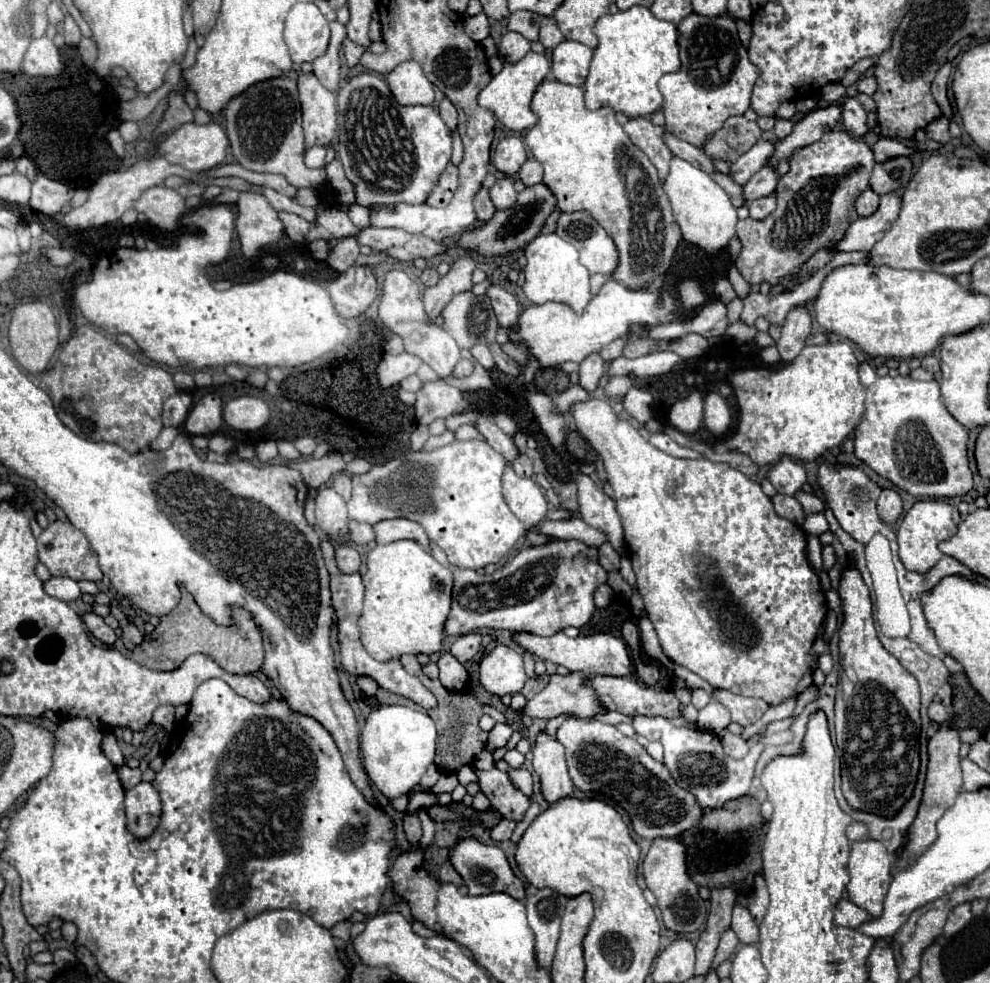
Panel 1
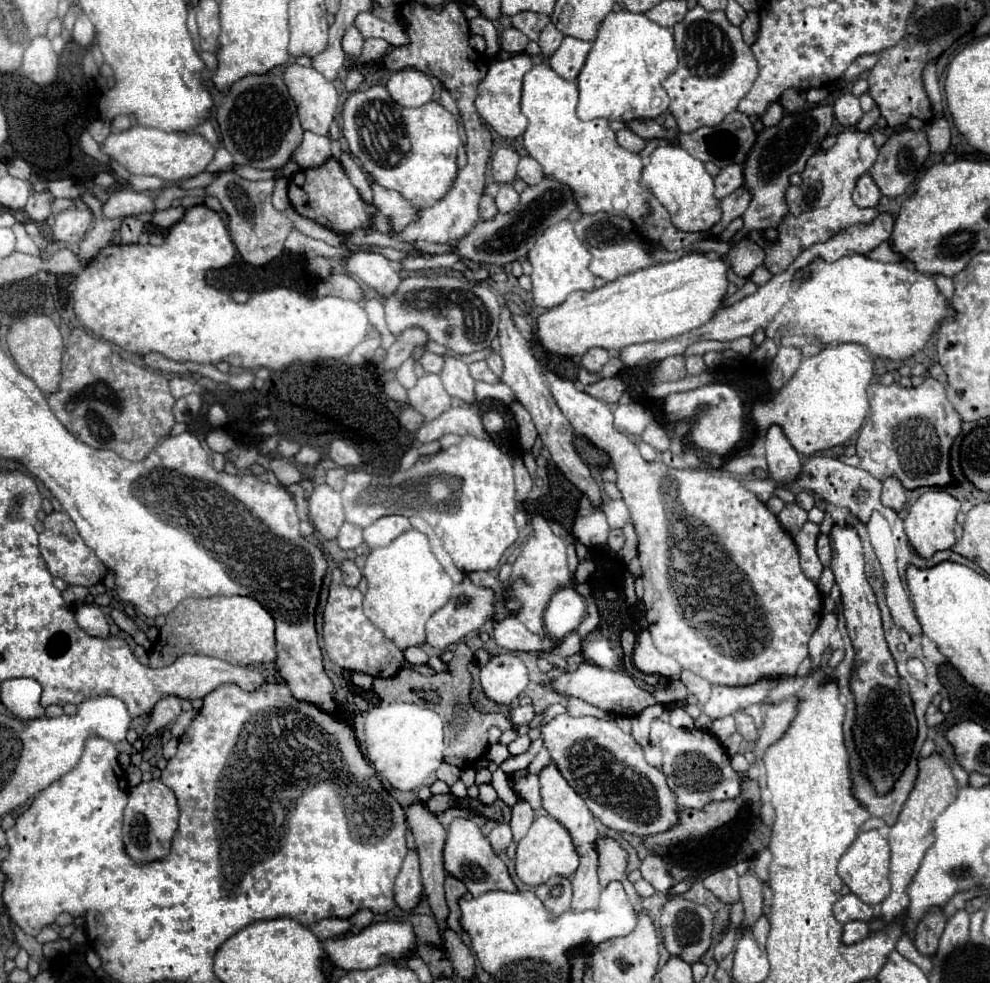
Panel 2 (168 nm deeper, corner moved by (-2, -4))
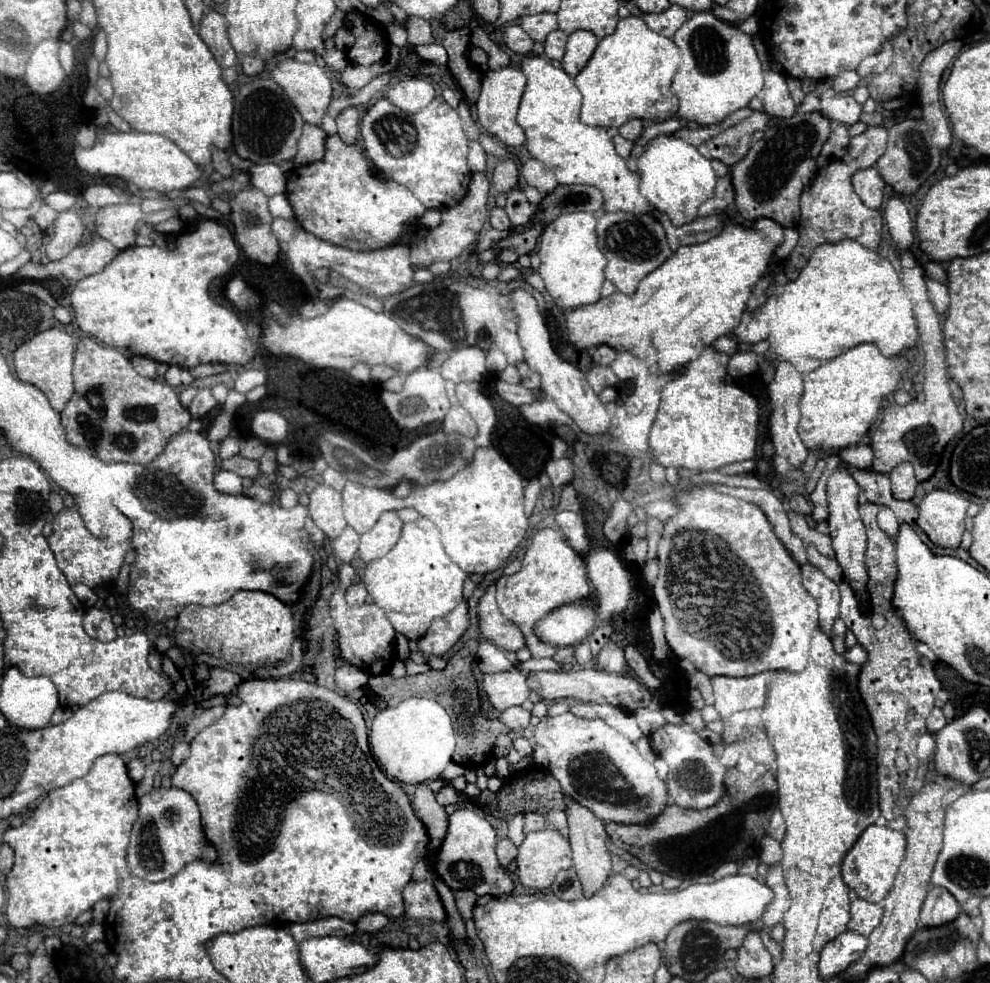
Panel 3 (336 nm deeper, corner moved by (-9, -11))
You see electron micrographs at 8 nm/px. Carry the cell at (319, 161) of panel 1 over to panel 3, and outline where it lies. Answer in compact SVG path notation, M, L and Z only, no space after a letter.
M306 124L304 132L298 140L298 154L294 158L296 166L304 166L304 164L312 164L324 158L326 152L326 132L320 126L312 126Z

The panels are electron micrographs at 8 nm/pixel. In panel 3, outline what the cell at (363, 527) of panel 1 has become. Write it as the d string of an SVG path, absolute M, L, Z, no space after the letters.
M344 528L344 532L332 540L332 550L340 562L352 562L358 552L360 534L356 534L352 528Z

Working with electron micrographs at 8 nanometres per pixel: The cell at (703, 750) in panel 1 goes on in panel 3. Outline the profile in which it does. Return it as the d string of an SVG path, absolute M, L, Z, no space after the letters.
M664 724L662 728L650 734L650 742L654 752L660 758L664 758L670 766L670 774L666 778L670 804L678 804L682 808L692 808L692 810L704 810L714 806L726 794L726 786L724 786L726 768L714 756L710 742L700 738L698 732L686 726Z

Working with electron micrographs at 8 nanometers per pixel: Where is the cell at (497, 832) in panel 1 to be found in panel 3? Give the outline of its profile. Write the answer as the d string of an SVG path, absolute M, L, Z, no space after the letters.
M508 838L498 840L498 844L496 844L496 856L498 856L498 860L500 860L500 864L504 868L516 858L516 854L518 854L518 848Z

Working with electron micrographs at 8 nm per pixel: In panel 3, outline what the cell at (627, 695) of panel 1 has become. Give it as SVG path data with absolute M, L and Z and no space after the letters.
M584 668L584 670L572 670L572 672L532 672L528 676L528 686L540 694L544 700L564 700L564 698L576 698L582 702L598 702L598 704L612 704L620 708L628 708L630 712L648 706L652 696L648 688L638 682L632 676L624 674L610 674L602 672L598 668Z

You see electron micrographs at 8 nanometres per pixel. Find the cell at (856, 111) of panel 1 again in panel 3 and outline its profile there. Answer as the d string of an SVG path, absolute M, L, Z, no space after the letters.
M834 96L824 100L824 108L822 112L830 118L836 120L844 126L852 126L860 120L862 114L862 106L852 98L852 96Z

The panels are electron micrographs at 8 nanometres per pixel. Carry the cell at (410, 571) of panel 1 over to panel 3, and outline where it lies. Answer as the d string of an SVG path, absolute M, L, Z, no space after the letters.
M428 518L404 524L396 546L384 558L368 562L362 572L362 582L366 584L368 594L386 612L394 630L410 640L422 638L434 618L446 616L456 608L468 578L470 576L444 552L440 532Z

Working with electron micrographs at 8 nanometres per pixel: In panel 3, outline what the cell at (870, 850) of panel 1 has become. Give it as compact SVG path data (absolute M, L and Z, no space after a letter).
M878 824L868 826L864 830L864 834L858 838L858 842L850 848L850 852L842 860L844 882L860 898L874 902L874 904L882 902L894 884L894 876L898 872L898 866L904 860L904 848L906 848L904 832L896 832L896 830L890 830L888 826L878 826Z

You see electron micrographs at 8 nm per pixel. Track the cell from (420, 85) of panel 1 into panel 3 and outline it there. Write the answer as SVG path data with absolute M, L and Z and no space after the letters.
M413 76L392 84L386 92L386 98L396 104L400 110L414 114L426 108L436 97L436 90L430 77Z

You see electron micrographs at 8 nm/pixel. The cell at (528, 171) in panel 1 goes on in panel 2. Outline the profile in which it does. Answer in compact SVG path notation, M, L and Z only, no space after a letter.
M521 157L519 167L517 167L517 175L527 183L527 185L537 185L543 181L543 169L539 167L539 163L533 157Z

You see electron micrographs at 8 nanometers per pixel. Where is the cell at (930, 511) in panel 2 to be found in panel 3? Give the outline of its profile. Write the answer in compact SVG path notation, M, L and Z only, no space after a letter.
M932 490L918 506L918 528L944 548L958 548L964 534L964 518L968 500L946 490Z

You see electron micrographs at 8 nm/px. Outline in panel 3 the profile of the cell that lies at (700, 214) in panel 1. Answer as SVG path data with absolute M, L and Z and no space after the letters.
M672 134L656 136L646 144L644 154L638 158L638 170L642 176L640 180L642 196L658 212L666 212L674 226L682 226L698 218L698 206L706 202L706 198L714 196L718 180L710 160L704 158L698 152L698 148Z

